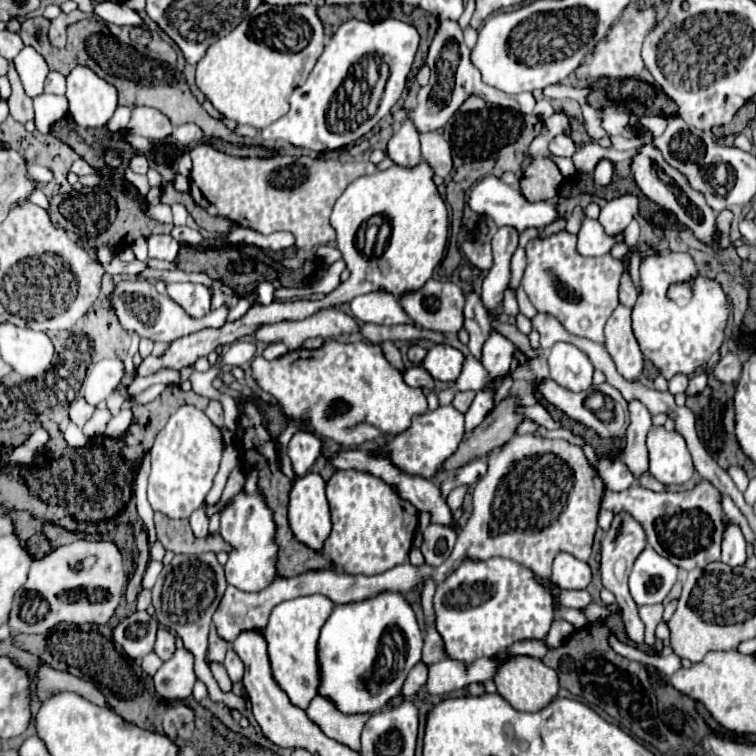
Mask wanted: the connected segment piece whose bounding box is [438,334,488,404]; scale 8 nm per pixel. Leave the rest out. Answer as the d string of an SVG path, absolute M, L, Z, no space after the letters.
M454 334L446 336L446 338L444 338L444 344L454 346L454 348L458 348L458 350L464 354L462 374L458 376L458 380L456 380L448 390L442 390L442 392L438 394L440 404L450 404L456 392L462 392L462 390L480 390L480 388L484 388L486 382L488 382L488 372L484 370L484 366L480 364L480 360L476 360L476 358L470 354L468 346L462 344Z

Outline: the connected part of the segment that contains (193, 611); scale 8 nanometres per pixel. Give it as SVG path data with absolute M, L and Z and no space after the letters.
M214 552L200 554L196 560L172 560L164 570L160 572L154 588L152 588L152 604L156 608L156 618L160 624L164 624L170 632L176 632L186 650L194 654L194 674L198 680L202 680L208 686L208 696L212 702L222 702L228 708L238 708L244 716L248 716L242 700L233 692L224 694L214 680L210 666L206 662L206 648L208 648L208 630L212 624L212 614L218 608L222 594L226 590L226 578L224 568L218 564Z

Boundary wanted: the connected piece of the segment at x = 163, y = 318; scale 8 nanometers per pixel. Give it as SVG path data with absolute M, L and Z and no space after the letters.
M134 278L134 280L120 280L110 294L110 308L116 312L120 326L126 332L136 332L140 338L150 338L150 340L160 340L160 342L172 342L180 336L204 330L208 326L212 328L222 328L226 324L226 316L230 312L230 306L224 304L218 310L212 312L212 324L208 318L190 318L168 294L158 294L154 284L144 280L144 278Z

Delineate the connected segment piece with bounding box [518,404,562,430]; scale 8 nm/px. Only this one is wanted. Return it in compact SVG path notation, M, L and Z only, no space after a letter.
M536 404L536 406L520 406L518 412L522 412L526 418L532 418L534 422L538 422L540 426L544 426L544 428L548 428L548 430L562 428L562 422L560 422L560 420L554 420L554 418L548 414L548 410L546 410L544 406L540 406L540 404Z

